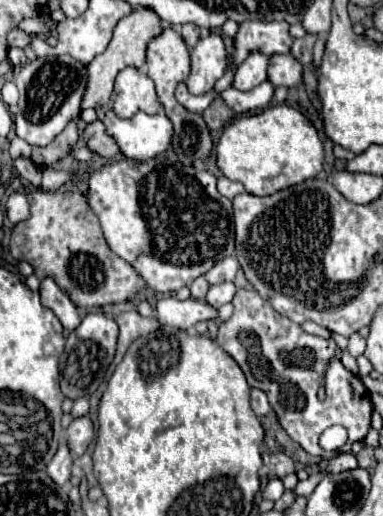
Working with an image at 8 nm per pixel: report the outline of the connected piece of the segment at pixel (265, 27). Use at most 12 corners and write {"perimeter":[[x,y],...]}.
{"perimeter":[[245,21],[233,39],[231,65],[253,51],[289,53],[289,23]]}

